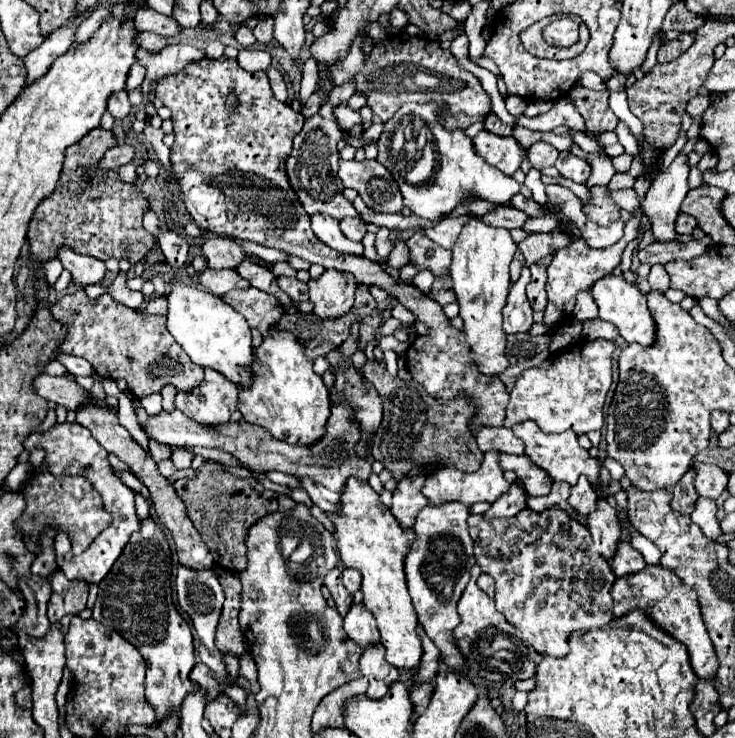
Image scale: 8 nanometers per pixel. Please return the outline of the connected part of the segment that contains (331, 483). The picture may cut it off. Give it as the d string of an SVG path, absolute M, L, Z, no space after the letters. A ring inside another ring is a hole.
M334 406L332 414L326 422L324 436L314 442L312 446L296 446L288 444L284 440L278 440L276 436L268 434L268 430L262 430L262 426L250 424L246 420L238 422L226 422L222 426L204 426L200 422L192 422L186 414L180 410L174 412L160 412L154 418L148 418L146 422L146 434L148 438L156 438L162 444L170 444L172 448L180 446L202 446L202 448L218 448L234 456L242 466L256 470L256 472L270 472L278 470L284 474L290 474L298 480L312 478L314 482L326 486L332 492L342 492L346 480L350 476L368 480L370 476L370 462L366 458L356 458L356 442L360 442L360 426L356 420L352 420L352 410L348 406Z

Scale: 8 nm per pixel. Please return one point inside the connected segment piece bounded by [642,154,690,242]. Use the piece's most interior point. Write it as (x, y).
(662, 204)

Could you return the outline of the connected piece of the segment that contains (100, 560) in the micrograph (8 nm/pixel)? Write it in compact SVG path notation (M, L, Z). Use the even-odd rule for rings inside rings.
M56 422L46 432L34 432L24 440L24 448L28 452L34 452L36 448L42 448L46 452L44 464L46 464L48 472L52 472L52 476L56 476L56 478L84 476L102 496L104 510L108 510L108 514L112 516L112 526L108 530L104 530L104 534L100 534L100 538L96 538L96 542L92 542L92 546L88 546L86 552L74 556L70 562L58 560L58 566L64 570L64 574L68 578L82 578L86 582L100 582L108 574L108 570L112 568L116 558L120 556L120 552L126 546L130 534L140 528L138 516L136 516L136 510L134 510L134 490L130 490L114 474L114 470L108 462L108 452L78 422L72 422L72 424L70 422L64 422L64 424Z

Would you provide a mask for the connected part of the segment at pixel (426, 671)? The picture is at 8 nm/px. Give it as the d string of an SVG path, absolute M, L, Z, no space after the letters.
M418 624L418 634L422 638L422 660L416 668L416 672L410 676L412 686L410 686L410 700L414 704L414 714L412 714L412 722L420 716L420 712L424 712L424 708L428 708L428 702L434 694L434 678L438 674L440 668L440 650L436 648L436 644L428 638L428 634L424 634L424 628Z

